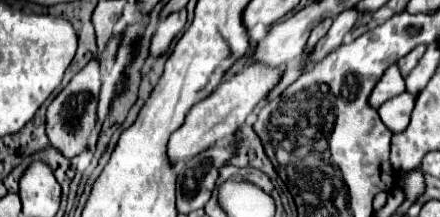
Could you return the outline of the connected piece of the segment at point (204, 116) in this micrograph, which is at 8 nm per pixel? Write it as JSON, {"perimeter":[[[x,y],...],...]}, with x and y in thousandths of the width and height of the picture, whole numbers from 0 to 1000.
{"perimeter":[[[582,290],[555,309],[545,336],[527,355],[509,355],[500,401],[482,438],[473,438],[473,456],[445,475],[445,493],[427,512],[414,585],[391,613],[382,650],[382,724],[400,751],[414,751],[423,724],[450,714],[455,696],[468,696],[473,677],[527,631],[559,558],[559,539],[573,521],[573,502],[586,475],[595,475],[609,447],[609,429],[623,410],[623,392],[636,364],[636,327],[641,318],[609,318]]]}

